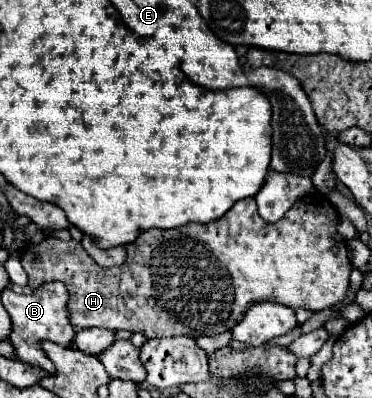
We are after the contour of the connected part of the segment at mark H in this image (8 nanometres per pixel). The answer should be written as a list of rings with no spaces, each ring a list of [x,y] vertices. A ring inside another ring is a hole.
[[[307,194],[305,198],[297,200],[289,210],[287,214],[275,222],[275,224],[267,224],[259,214],[257,214],[257,204],[253,198],[245,198],[241,202],[237,202],[225,216],[221,216],[219,220],[213,220],[209,224],[185,224],[185,226],[179,226],[179,228],[171,228],[171,230],[145,230],[135,242],[127,244],[127,260],[123,266],[115,266],[115,268],[99,268],[95,264],[95,260],[85,252],[85,248],[75,242],[75,240],[69,240],[69,242],[63,242],[59,238],[45,238],[41,240],[39,244],[35,246],[29,246],[27,252],[21,256],[21,264],[29,276],[29,286],[33,288],[39,288],[47,282],[53,282],[53,280],[59,280],[67,286],[69,290],[69,310],[71,310],[71,324],[79,330],[83,328],[111,328],[111,330],[131,330],[131,332],[141,332],[145,334],[147,338],[163,338],[163,336],[191,336],[191,338],[199,338],[199,336],[215,336],[215,334],[221,334],[221,332],[227,332],[227,330],[233,330],[233,326],[237,322],[241,322],[241,318],[245,316],[245,312],[249,310],[251,304],[255,302],[277,302],[277,304],[283,304],[283,306],[289,306],[289,308],[305,308],[305,310],[311,310],[311,312],[319,312],[319,310],[325,310],[325,308],[331,308],[335,304],[339,304],[345,296],[347,296],[347,290],[349,290],[349,274],[351,274],[351,260],[347,256],[347,246],[345,246],[345,240],[339,236],[337,232],[337,224],[339,224],[339,216],[337,216],[337,210],[333,212],[331,208],[333,204],[329,202],[329,198],[325,198],[323,194]]]

